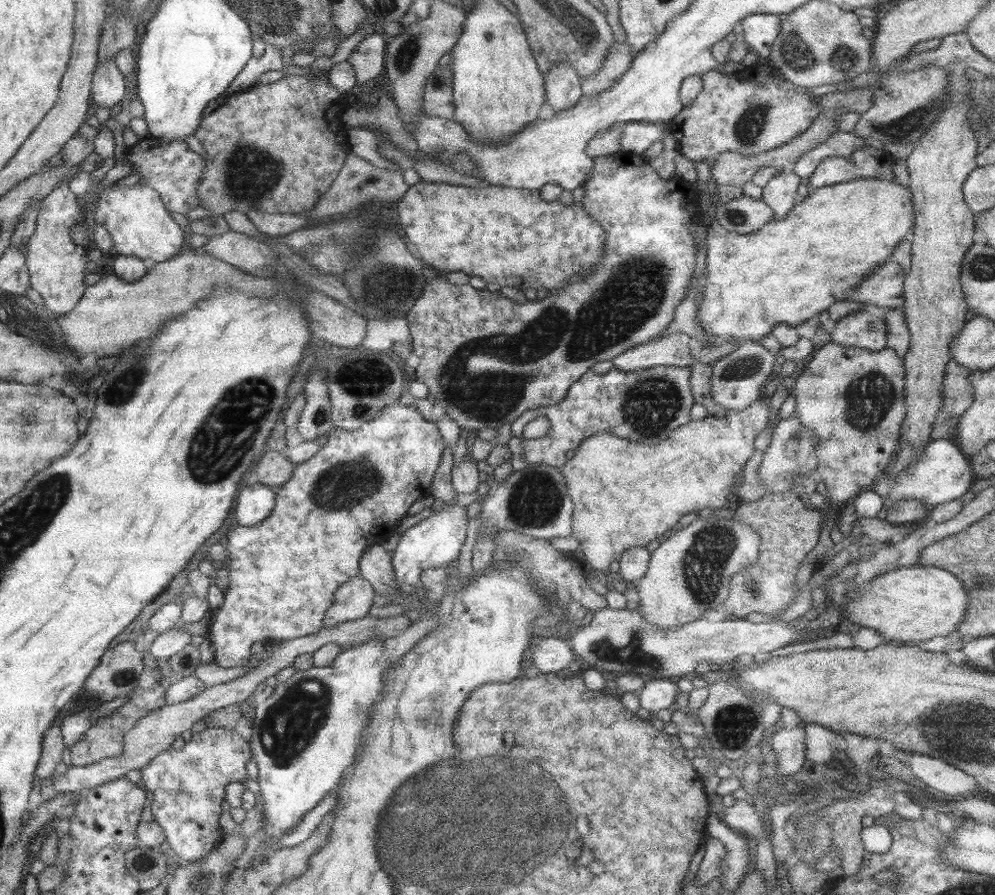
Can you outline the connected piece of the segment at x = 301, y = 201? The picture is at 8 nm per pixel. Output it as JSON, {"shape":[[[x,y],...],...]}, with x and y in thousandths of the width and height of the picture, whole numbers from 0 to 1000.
{"shape":[[[314,82],[311,84],[284,84],[282,88],[277,92],[255,94],[248,101],[241,102],[234,105],[228,105],[223,117],[219,117],[219,121],[201,133],[201,140],[195,146],[195,152],[201,156],[205,170],[207,170],[207,177],[205,180],[205,191],[203,191],[203,198],[199,202],[200,229],[204,230],[206,235],[210,236],[211,241],[223,241],[227,237],[234,236],[243,237],[249,239],[249,237],[263,236],[272,239],[293,239],[302,240],[308,239],[310,236],[314,236],[316,230],[321,226],[324,218],[328,217],[329,212],[333,209],[333,206],[339,200],[342,189],[346,185],[348,175],[354,171],[352,160],[350,159],[348,142],[343,135],[343,128],[345,124],[352,118],[353,115],[349,111],[348,103],[342,103],[339,101],[332,88],[330,88],[330,82],[324,82],[322,86],[316,86],[314,88]]]}

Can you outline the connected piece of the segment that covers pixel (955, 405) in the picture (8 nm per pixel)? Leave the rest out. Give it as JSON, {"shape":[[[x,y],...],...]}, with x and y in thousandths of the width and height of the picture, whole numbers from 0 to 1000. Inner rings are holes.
{"shape":[[[961,402],[951,406],[949,426],[947,426],[949,446],[945,455],[946,468],[964,468],[977,451],[979,442],[973,423],[975,423],[975,413],[971,413],[967,407],[963,407]]]}

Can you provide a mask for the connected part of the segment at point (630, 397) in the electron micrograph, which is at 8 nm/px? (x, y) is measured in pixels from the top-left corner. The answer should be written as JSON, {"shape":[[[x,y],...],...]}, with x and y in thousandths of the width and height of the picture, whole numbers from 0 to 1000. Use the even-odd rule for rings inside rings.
{"shape":[[[657,409],[637,416],[615,411],[608,418],[591,413],[575,429],[564,448],[550,455],[531,457],[514,472],[515,488],[524,489],[526,512],[531,518],[547,517],[563,524],[593,486],[613,484],[643,496],[661,496],[669,492],[679,477],[694,470],[693,458],[698,449],[693,416],[692,409]],[[543,465],[553,472],[549,486],[540,491],[527,489],[529,474]]]}

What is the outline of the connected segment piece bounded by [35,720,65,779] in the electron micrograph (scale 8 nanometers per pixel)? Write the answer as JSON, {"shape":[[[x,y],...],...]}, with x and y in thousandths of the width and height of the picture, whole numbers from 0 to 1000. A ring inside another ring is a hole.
{"shape":[[[58,806],[44,819],[41,831],[41,847],[35,860],[39,869],[50,870],[57,859],[62,858],[62,841],[65,832]]]}

